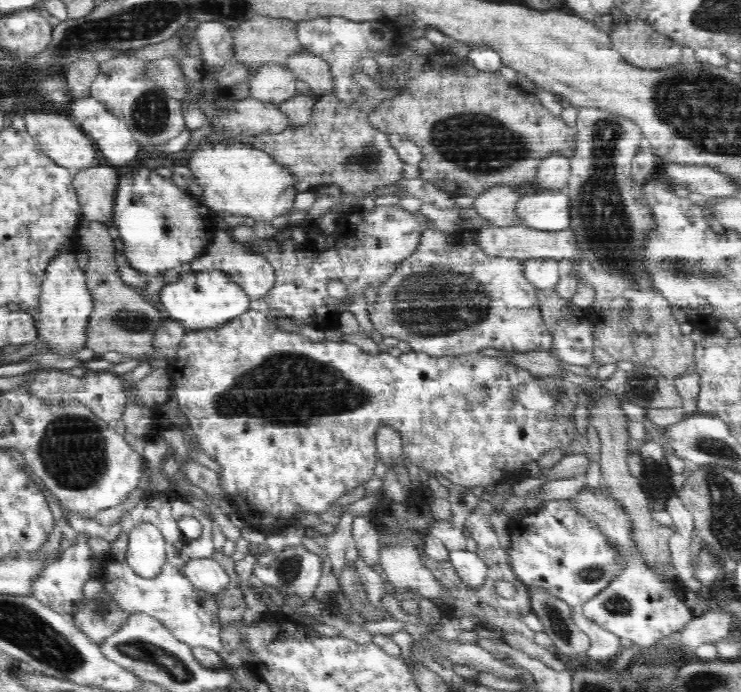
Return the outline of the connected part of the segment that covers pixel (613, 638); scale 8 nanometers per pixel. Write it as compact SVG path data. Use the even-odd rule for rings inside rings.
M579 609L573 610L570 617L591 640L590 658L594 658L594 660L610 658L612 660L612 656L615 658L624 650L620 645L621 637L604 629L594 621L588 620Z

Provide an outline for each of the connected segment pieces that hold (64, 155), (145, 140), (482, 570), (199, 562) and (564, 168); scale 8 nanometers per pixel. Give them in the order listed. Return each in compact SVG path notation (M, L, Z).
M30 109L23 114L23 117L26 121L27 134L36 141L38 148L58 166L70 169L70 172L75 174L77 170L90 168L98 163L95 144L78 126L75 126L69 114Z
M120 53L116 58L100 63L99 73L91 86L91 96L102 101L106 109L125 121L141 148L162 146L180 136L187 128L182 115L182 101L168 97L158 83L146 77L148 60Z
M467 549L449 551L448 560L467 586L471 588L483 586L488 567L475 552L470 552Z
M212 557L189 560L182 573L194 586L212 595L222 592L232 582L224 568Z
M552 153L542 159L535 180L538 183L537 190L560 191L567 186L570 176L570 159L560 153Z

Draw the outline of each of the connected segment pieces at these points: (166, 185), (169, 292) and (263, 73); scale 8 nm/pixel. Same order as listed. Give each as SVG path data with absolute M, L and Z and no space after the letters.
M142 167L134 174L119 177L111 224L119 230L119 238L124 243L124 254L130 262L129 267L144 274L148 284L166 271L184 263L192 263L193 259L201 257L218 231L218 218L216 211L204 205L189 191L180 189L171 178L158 175L155 169Z
M218 270L182 273L178 282L162 287L159 297L170 320L180 321L186 331L221 327L246 313L251 301L245 290L230 275Z
M268 63L253 72L249 80L250 96L267 103L281 103L298 94L296 75L284 64Z

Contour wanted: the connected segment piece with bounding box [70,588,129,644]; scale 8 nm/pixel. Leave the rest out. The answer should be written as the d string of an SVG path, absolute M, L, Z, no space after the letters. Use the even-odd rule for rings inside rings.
M103 588L92 600L84 599L82 608L72 612L70 619L92 642L100 644L128 620L129 614L123 612L116 600Z

